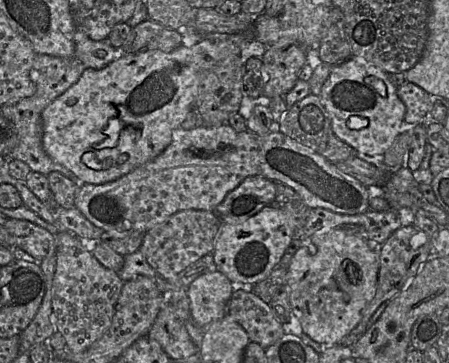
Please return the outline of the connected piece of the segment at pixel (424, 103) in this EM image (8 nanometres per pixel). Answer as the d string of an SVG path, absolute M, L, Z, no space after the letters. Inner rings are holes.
M407 81L397 88L397 94L406 108L405 126L412 127L418 123L423 123L426 114L432 108L433 96L416 84Z

